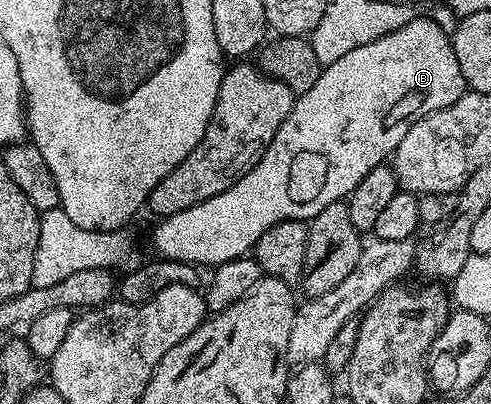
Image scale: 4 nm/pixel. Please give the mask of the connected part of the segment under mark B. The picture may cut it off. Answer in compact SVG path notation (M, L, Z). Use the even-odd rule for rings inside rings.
M418 16L415 20L410 21L407 19L400 26L400 30L392 30L392 34L384 34L380 38L376 38L376 42L368 42L368 46L356 46L356 50L344 54L344 58L336 58L336 62L325 65L320 78L316 78L316 86L312 86L312 90L301 93L295 99L292 114L288 114L288 118L284 118L284 126L280 126L280 130L276 130L276 138L272 138L272 142L266 147L264 154L256 162L256 166L252 170L248 170L248 174L244 174L232 187L224 190L224 194L216 194L188 210L180 210L180 214L172 214L159 223L162 225L154 232L154 244L158 247L157 255L168 260L183 260L199 266L205 266L205 264L217 266L226 264L230 260L243 259L253 249L254 243L272 226L285 220L309 222L316 214L320 214L320 210L324 210L324 206L345 201L351 190L360 182L360 178L364 178L364 174L368 174L368 170L372 170L378 164L387 163L388 158L393 157L396 146L400 146L404 134L408 134L408 130L412 130L415 122L436 110L452 106L452 102L459 100L467 90L464 75L461 74L460 65L456 58L456 50L453 49L451 33L445 32L436 21L429 20L426 16Z

